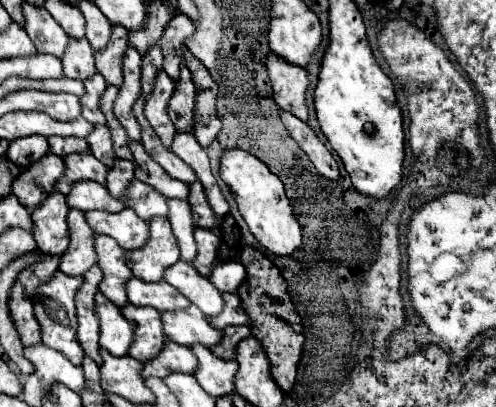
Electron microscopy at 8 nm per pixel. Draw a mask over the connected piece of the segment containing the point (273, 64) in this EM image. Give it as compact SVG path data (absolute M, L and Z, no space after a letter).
M269 54L267 70L273 84L273 98L279 104L279 108L295 114L303 122L309 122L307 100L303 96L307 94L309 88L309 78L305 68L293 66L277 54Z

